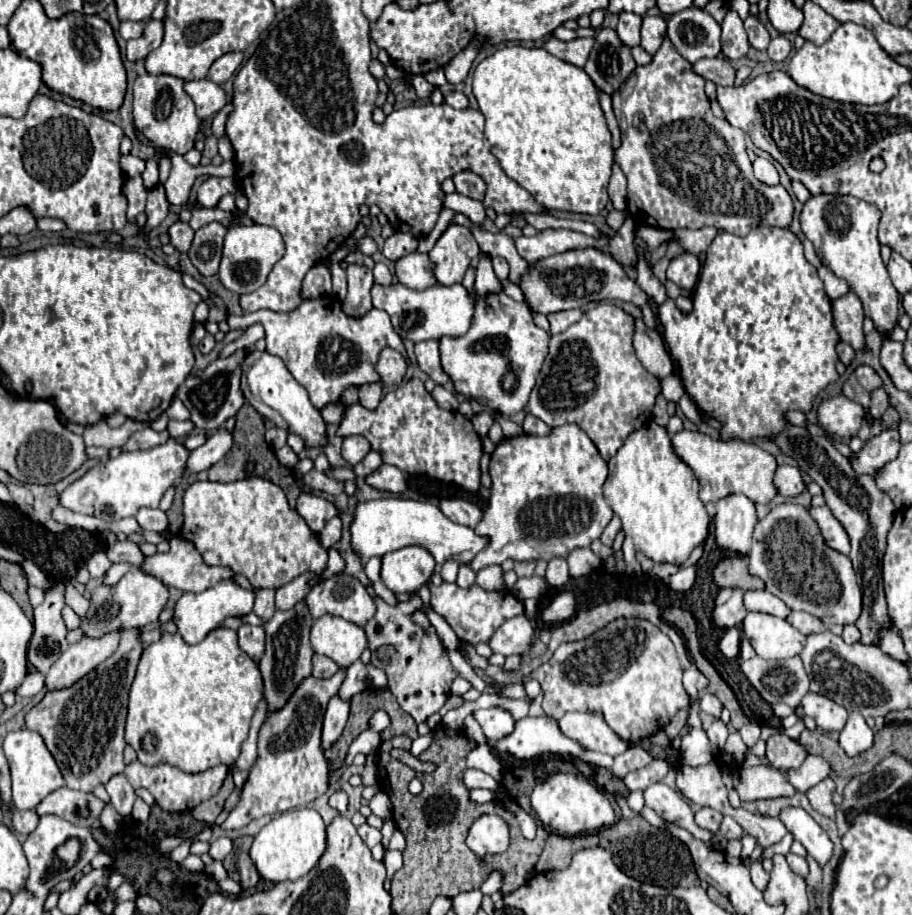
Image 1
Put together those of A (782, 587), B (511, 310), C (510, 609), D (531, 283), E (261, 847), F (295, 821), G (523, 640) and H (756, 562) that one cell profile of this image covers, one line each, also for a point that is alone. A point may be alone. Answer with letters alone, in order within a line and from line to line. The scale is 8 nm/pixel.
A H
B
C
D
E F
G

